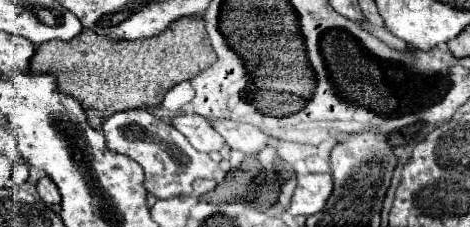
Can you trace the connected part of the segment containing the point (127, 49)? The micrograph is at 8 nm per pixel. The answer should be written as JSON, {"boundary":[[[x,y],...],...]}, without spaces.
{"boundary":[[[185,16],[175,20],[161,32],[149,40],[111,40],[107,36],[97,36],[93,30],[83,30],[81,36],[75,36],[69,42],[51,40],[49,44],[37,46],[31,58],[31,72],[49,72],[59,78],[59,88],[79,100],[85,110],[97,110],[103,118],[129,110],[129,108],[155,108],[161,104],[165,92],[169,92],[175,84],[183,80],[195,78],[199,72],[209,68],[217,60],[215,50],[211,48],[209,34],[205,30],[205,20],[201,16]]]}

